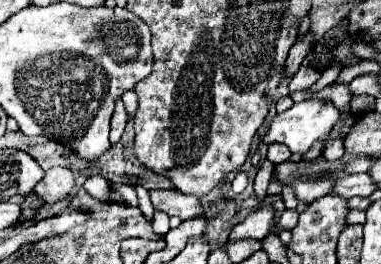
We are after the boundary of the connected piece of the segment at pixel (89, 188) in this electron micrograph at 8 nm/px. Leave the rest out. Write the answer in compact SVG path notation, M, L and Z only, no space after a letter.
M93 175L88 177L83 185L84 189L94 198L100 201L108 201L110 194L110 183L101 177L101 175Z

